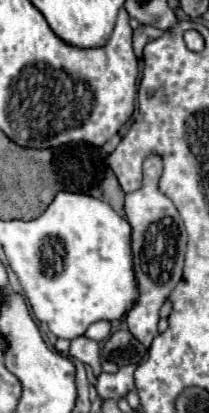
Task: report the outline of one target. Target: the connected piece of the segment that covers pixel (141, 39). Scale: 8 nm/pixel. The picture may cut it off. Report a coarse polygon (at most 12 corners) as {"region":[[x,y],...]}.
{"region":[[140,25],[134,33],[134,53],[142,59],[144,45],[164,31]]}

